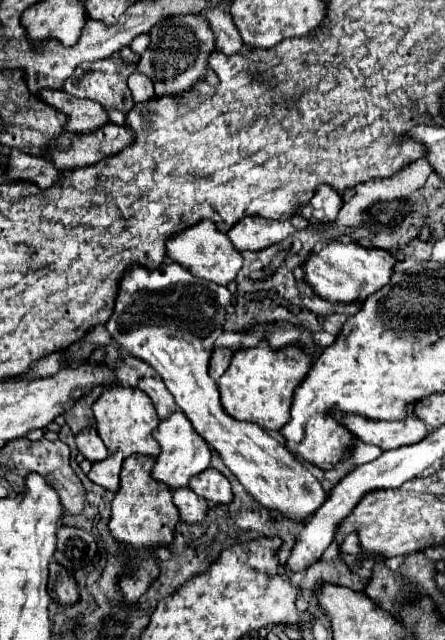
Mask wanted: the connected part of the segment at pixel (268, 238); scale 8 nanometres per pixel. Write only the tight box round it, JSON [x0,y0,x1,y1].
[227,217,295,251]

